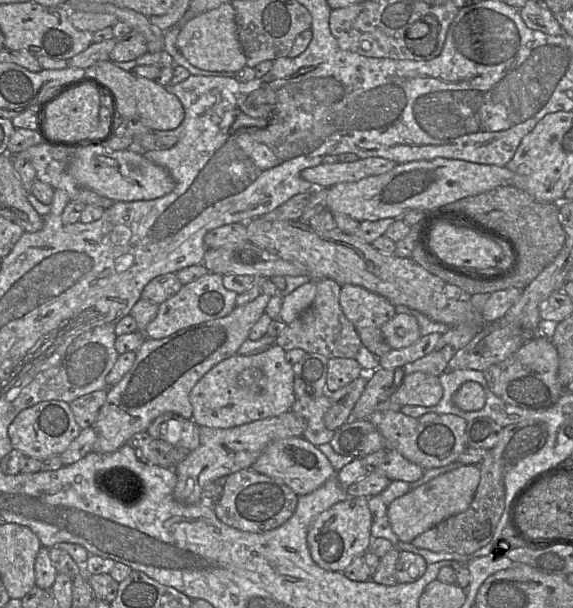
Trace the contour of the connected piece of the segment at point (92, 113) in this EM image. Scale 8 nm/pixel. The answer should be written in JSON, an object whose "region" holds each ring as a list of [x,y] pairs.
{"region":[[[84,84],[72,89],[47,107],[46,135],[51,140],[87,138],[97,128],[102,109],[94,86]]]}

